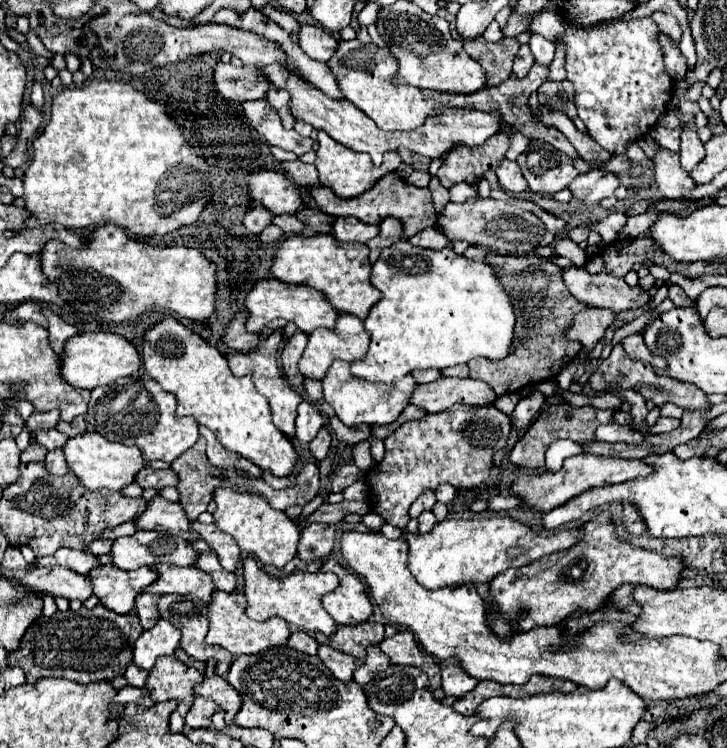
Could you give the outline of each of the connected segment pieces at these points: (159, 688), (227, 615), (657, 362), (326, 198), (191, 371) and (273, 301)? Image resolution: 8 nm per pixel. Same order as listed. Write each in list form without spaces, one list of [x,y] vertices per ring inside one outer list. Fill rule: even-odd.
[[[164,656],[156,660],[154,668],[150,670],[146,680],[146,690],[150,692],[150,698],[156,702],[164,702],[170,698],[178,700],[178,708],[170,716],[172,732],[184,730],[184,718],[194,702],[194,686],[200,682],[204,682],[204,674],[200,674],[192,666],[186,666],[174,656]]]
[[[214,592],[212,594],[212,604],[210,604],[210,630],[206,636],[208,644],[218,644],[222,648],[226,648],[228,652],[232,652],[234,656],[242,656],[242,654],[260,654],[268,648],[276,648],[276,646],[284,646],[288,636],[290,636],[290,626],[280,620],[280,618],[272,618],[266,622],[256,622],[250,620],[246,616],[246,598],[240,592]]]
[[[632,334],[632,336],[624,338],[622,344],[624,344],[624,348],[626,348],[626,354],[628,354],[632,360],[640,360],[640,362],[652,364],[654,368],[662,368],[662,370],[668,368],[668,364],[666,364],[664,358],[652,354],[652,352],[646,348],[646,344],[644,344],[644,340],[642,340],[640,334]]]
[[[390,174],[384,176],[382,180],[376,182],[376,186],[360,196],[354,198],[338,198],[332,196],[330,188],[318,186],[318,188],[310,188],[312,198],[316,200],[316,204],[320,206],[322,212],[332,214],[332,216],[354,216],[366,224],[380,224],[384,218],[398,218],[404,224],[404,238],[412,238],[414,234],[422,232],[428,226],[436,224],[436,212],[434,212],[434,204],[432,204],[432,196],[428,188],[416,188],[410,184],[404,184],[398,174]]]
[[[164,318],[160,324],[152,326],[142,344],[144,370],[154,378],[164,390],[176,394],[178,410],[176,416],[194,416],[198,424],[206,426],[216,434],[220,444],[232,452],[242,454],[260,468],[268,468],[274,476],[290,476],[298,454],[292,442],[272,424],[272,412],[268,400],[256,390],[252,374],[236,378],[224,356],[206,344],[198,334],[176,322],[174,318]]]
[[[268,278],[268,280],[260,280],[258,284],[254,284],[252,292],[246,296],[246,308],[250,312],[250,318],[246,322],[250,332],[262,332],[262,328],[276,320],[276,318],[284,318],[288,322],[294,322],[302,332],[312,334],[316,328],[328,328],[332,330],[336,326],[336,318],[340,316],[340,312],[326,300],[326,296],[310,286],[296,286],[296,284],[284,284],[276,278]]]

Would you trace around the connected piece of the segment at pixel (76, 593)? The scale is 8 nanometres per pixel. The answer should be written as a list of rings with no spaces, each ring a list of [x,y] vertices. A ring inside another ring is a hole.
[[[48,566],[48,568],[32,568],[22,578],[18,578],[20,584],[26,584],[38,592],[52,594],[52,596],[64,596],[68,600],[88,600],[92,596],[92,578],[78,574],[70,568],[62,566]]]

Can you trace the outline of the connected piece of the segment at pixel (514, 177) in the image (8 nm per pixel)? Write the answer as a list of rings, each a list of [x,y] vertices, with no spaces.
[[[502,160],[498,170],[496,170],[496,176],[498,176],[498,182],[500,186],[508,192],[508,194],[522,194],[522,192],[528,192],[528,184],[520,172],[520,166],[518,162],[512,162],[512,160]]]

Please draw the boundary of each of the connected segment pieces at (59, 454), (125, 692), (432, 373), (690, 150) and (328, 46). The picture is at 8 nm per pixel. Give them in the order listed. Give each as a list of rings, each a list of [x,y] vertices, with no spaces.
[[[56,448],[56,450],[48,452],[48,456],[46,456],[46,462],[44,462],[44,464],[48,464],[48,470],[50,470],[50,472],[56,472],[56,476],[64,476],[64,474],[68,474],[68,472],[70,472],[70,468],[68,468],[68,464],[66,464],[64,450],[62,450],[62,448]]]
[[[126,686],[122,690],[118,690],[118,696],[114,698],[114,702],[118,704],[130,704],[130,702],[142,702],[146,698],[146,690],[138,690],[132,686]]]
[[[420,370],[420,372],[412,372],[412,376],[416,378],[418,384],[428,384],[428,382],[438,380],[442,374],[440,374],[440,370]]]
[[[684,128],[680,136],[680,162],[686,172],[690,172],[704,158],[704,144],[700,142],[696,130]]]
[[[302,26],[300,28],[300,48],[310,58],[320,60],[320,62],[328,62],[338,48],[338,40],[330,32],[324,32],[322,28]]]

